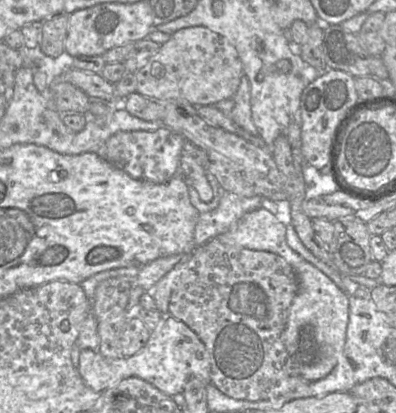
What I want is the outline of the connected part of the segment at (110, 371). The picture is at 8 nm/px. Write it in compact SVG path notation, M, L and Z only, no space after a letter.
M166 314L150 332L148 341L136 354L130 357L108 358L97 350L82 349L78 369L85 384L99 393L132 376L148 381L169 396L183 393L190 376L195 376L206 384L211 383L210 358L204 344L192 329L170 314Z

